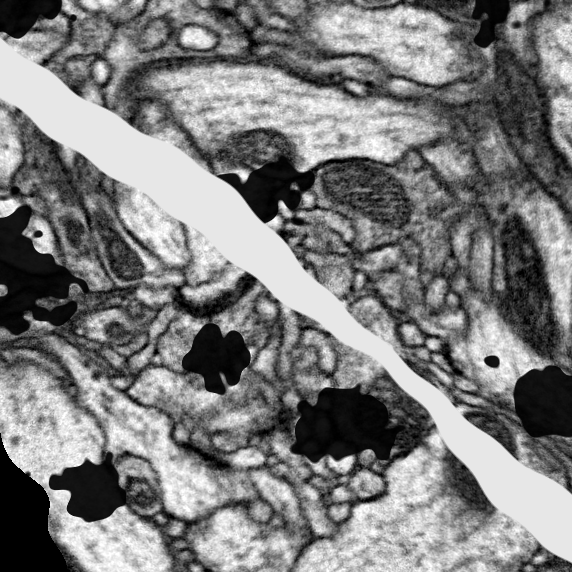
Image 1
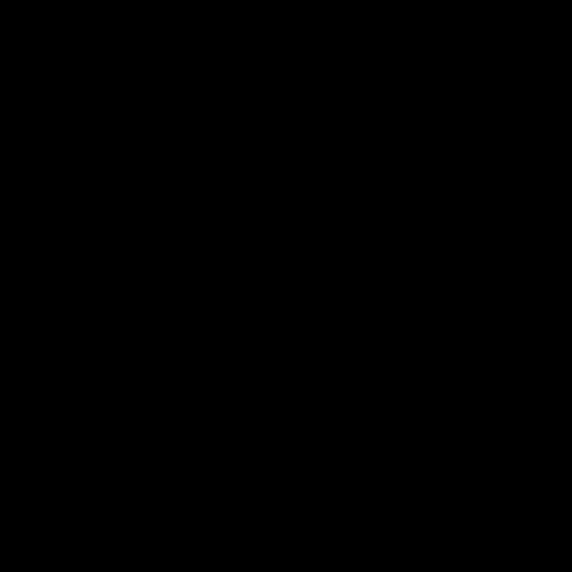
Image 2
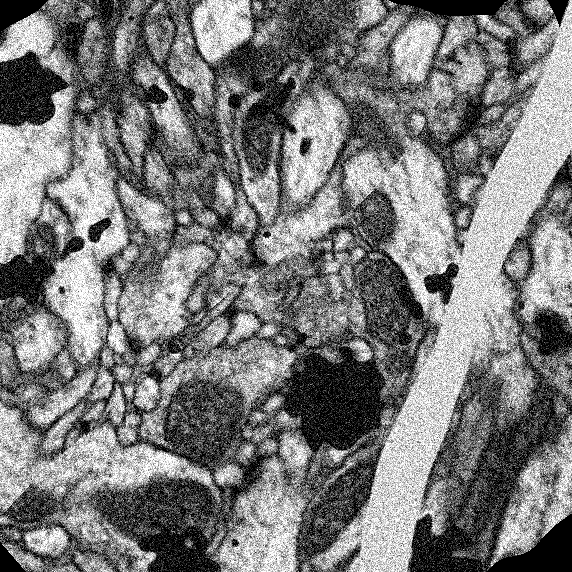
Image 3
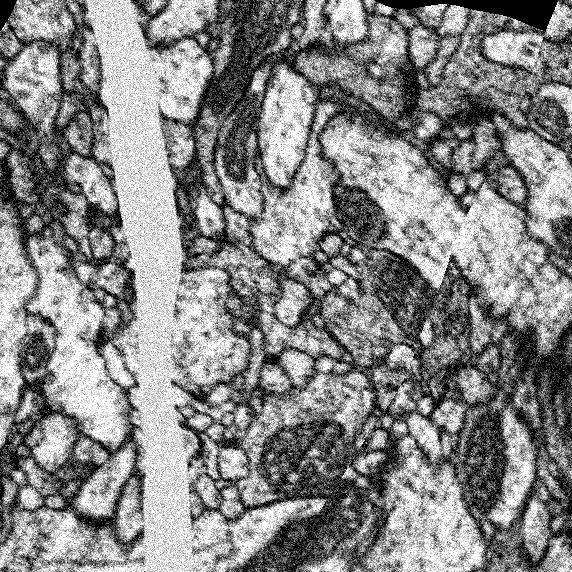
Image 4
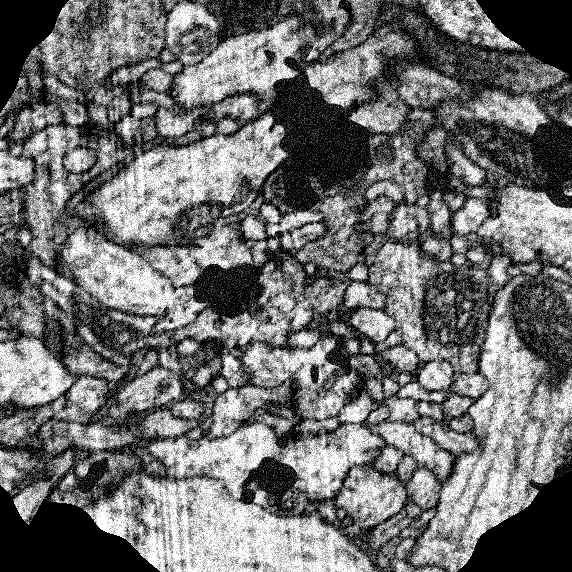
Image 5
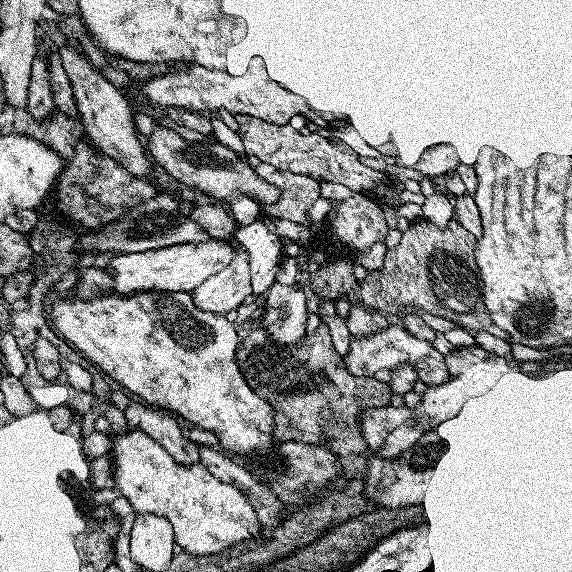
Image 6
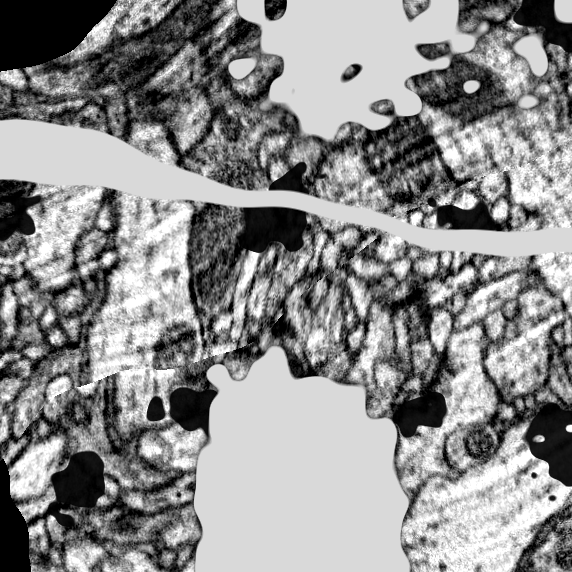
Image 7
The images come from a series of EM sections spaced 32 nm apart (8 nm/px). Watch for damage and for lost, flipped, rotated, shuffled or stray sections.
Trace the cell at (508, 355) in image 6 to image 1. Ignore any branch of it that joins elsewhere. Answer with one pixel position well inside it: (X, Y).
(463, 384)

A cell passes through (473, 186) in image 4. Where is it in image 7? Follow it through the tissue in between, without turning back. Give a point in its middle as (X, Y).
(69, 302)

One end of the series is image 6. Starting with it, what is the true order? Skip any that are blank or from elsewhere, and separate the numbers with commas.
6, 1, 7, 5, 3, 4

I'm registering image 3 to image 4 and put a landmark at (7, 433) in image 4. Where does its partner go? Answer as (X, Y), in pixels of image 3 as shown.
(0, 314)

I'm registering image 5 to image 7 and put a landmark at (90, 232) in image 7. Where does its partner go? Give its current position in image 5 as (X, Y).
(249, 102)

